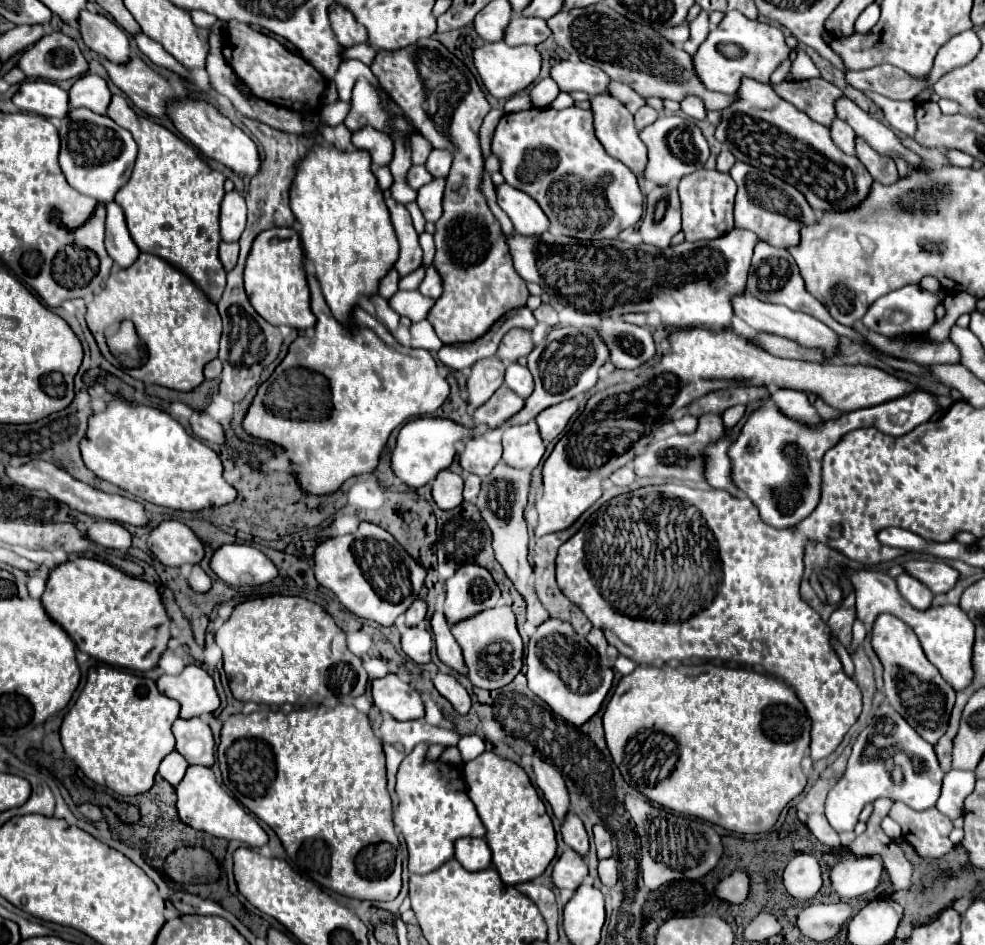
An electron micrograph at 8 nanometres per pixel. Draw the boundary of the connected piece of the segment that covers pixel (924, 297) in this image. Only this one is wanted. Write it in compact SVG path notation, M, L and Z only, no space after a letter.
M906 285L902 289L896 289L888 295L880 297L874 305L870 305L862 323L868 329L872 329L876 333L882 333L882 335L888 335L888 337L894 337L894 335L900 335L900 333L924 333L936 321L936 317L934 317L934 307L936 305L938 305L936 295L924 291L920 285Z

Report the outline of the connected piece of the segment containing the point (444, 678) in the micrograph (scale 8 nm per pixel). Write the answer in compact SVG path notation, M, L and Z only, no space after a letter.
M438 673L438 675L434 677L434 687L438 689L438 693L440 693L442 697L446 697L446 699L452 703L452 707L454 707L458 713L462 713L462 715L468 713L468 709L470 709L470 695L466 693L466 689L464 689L452 675Z

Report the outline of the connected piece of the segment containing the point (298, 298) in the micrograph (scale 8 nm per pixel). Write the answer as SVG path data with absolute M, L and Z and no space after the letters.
M274 227L262 231L252 245L244 269L244 287L252 307L272 325L290 325L294 329L314 327L316 317L310 309L310 289L304 271L304 251L300 237L292 227Z

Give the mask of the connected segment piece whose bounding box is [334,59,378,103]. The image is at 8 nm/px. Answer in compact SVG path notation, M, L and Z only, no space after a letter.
M350 59L350 61L344 61L334 77L334 83L336 83L336 89L338 89L338 97L346 103L350 103L350 95L352 95L352 89L354 89L354 83L358 77L366 77L372 85L378 85L378 81L374 79L372 71L368 65L364 65L362 61L358 59Z

